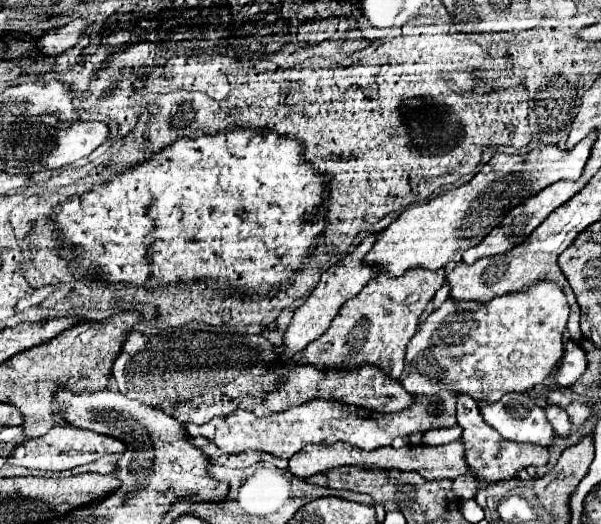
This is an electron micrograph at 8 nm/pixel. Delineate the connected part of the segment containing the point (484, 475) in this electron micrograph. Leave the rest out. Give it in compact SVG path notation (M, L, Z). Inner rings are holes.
M466 394L458 396L458 424L464 428L462 432L462 444L466 448L466 464L470 466L470 474L468 476L460 476L454 480L452 490L458 498L466 500L466 498L474 498L474 494L478 492L478 486L488 486L500 480L512 480L518 478L520 470L528 468L528 466L546 466L548 464L548 450L536 444L516 444L516 442L508 442L504 440L492 426L486 426L478 404Z

